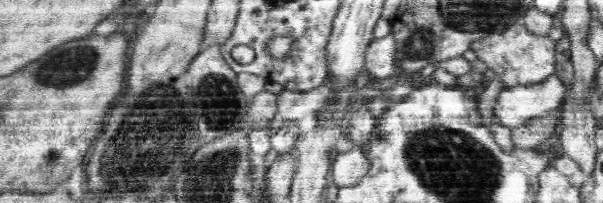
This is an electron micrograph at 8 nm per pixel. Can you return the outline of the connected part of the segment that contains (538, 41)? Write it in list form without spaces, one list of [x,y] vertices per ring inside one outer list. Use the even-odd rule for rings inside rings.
[[[515,24],[507,27],[506,31],[487,35],[479,42],[474,42],[470,49],[508,88],[515,84],[536,84],[555,73],[556,43],[548,36],[529,34],[524,24]]]

